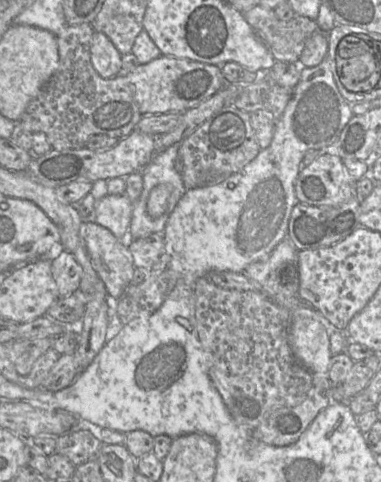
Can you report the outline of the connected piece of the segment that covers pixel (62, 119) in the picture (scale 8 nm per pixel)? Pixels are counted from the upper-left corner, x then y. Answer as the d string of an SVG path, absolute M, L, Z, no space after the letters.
M90 23L68 25L57 35L59 66L50 80L41 89L39 94L29 103L19 121L24 128L34 132L46 134L54 150L68 150L84 148L86 142L94 135L108 135L117 139L129 136L137 123L143 117L135 101L133 87L126 75L119 74L115 78L102 78L94 69L90 46L94 29Z

